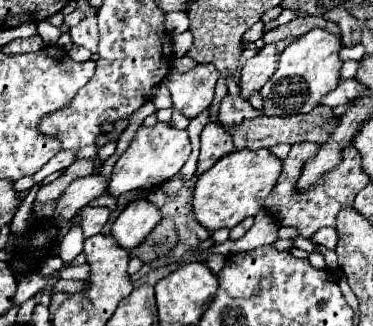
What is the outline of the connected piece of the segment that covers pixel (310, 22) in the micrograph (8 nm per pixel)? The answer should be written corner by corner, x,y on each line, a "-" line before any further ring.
306,16
295,18
287,24
265,33
262,38
265,44
276,43
285,37
301,37
314,28
325,29
340,36
340,29
337,24
316,16

